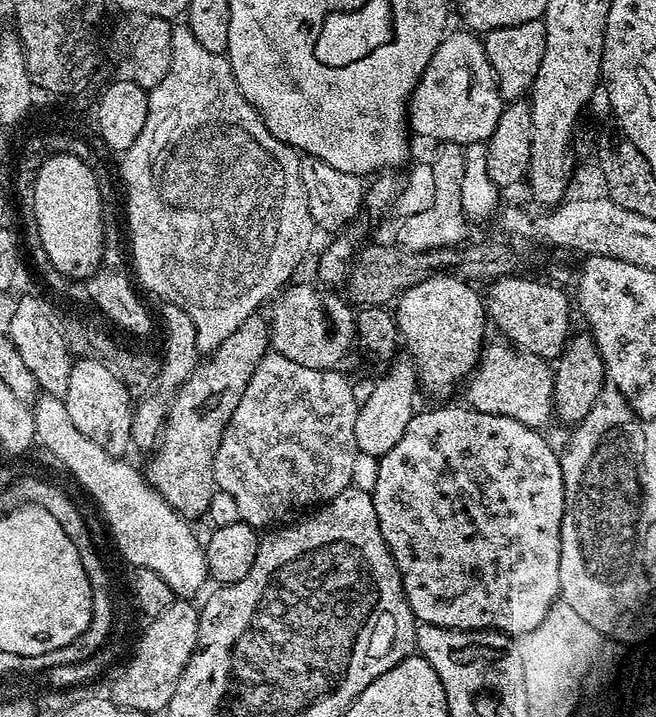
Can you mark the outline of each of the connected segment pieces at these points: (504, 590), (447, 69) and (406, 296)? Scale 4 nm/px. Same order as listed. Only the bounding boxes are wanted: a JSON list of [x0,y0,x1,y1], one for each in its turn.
[[372,406,564,634],[408,30,505,144],[394,274,486,392]]

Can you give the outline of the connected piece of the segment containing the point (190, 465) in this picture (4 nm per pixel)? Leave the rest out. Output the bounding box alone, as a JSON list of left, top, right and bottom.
[146,314,269,517]

